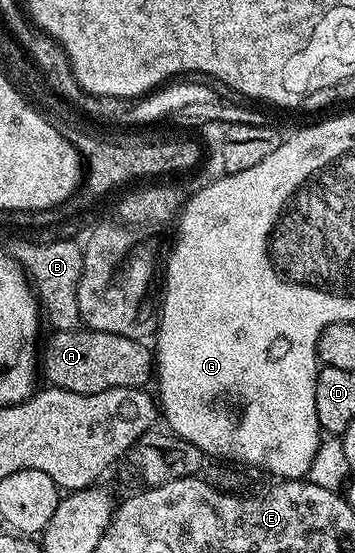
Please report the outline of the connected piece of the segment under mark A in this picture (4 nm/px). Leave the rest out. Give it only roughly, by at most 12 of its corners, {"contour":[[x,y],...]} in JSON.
{"contour":[[82,327],[53,332],[51,386],[91,395],[145,388],[143,340]]}

